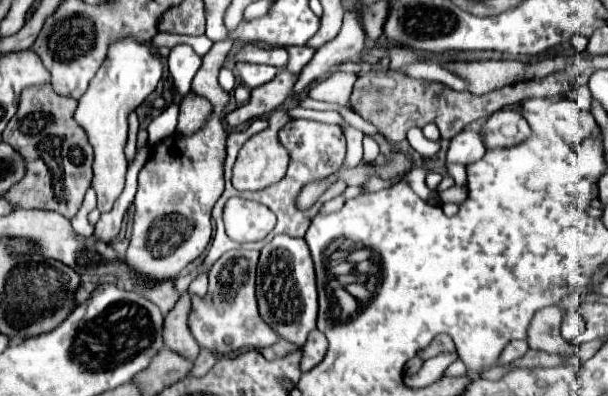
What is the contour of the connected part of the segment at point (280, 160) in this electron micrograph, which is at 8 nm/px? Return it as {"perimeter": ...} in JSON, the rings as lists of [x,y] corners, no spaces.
{"perimeter":[[[277,109],[268,116],[268,128],[260,134],[252,136],[248,144],[244,144],[242,158],[244,164],[234,164],[232,170],[232,184],[238,190],[260,190],[274,182],[280,182],[288,168],[288,151],[280,144],[278,139],[279,130],[292,118],[282,109]]]}

